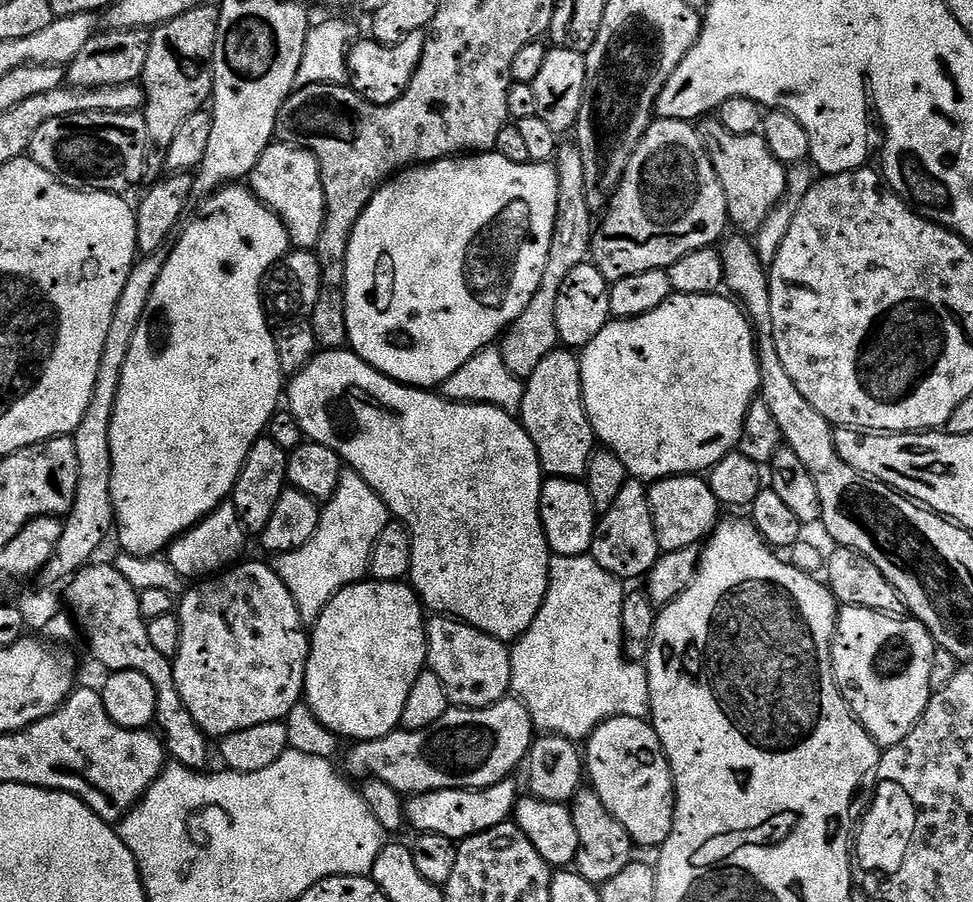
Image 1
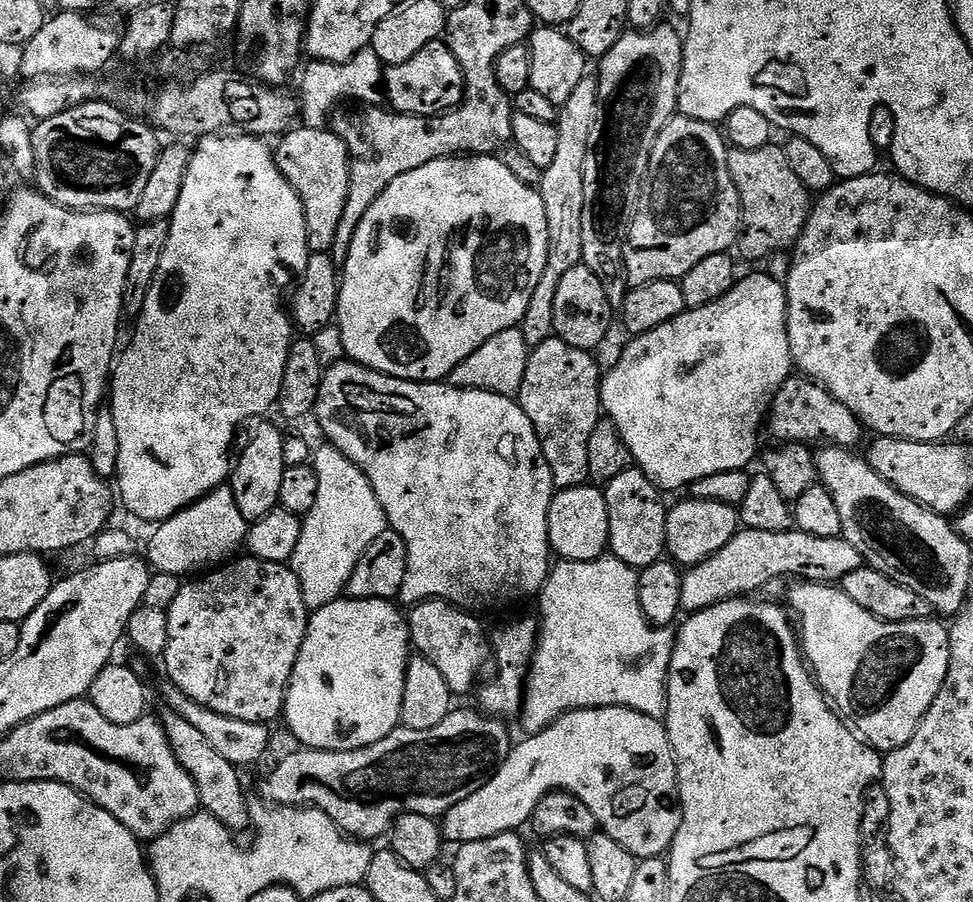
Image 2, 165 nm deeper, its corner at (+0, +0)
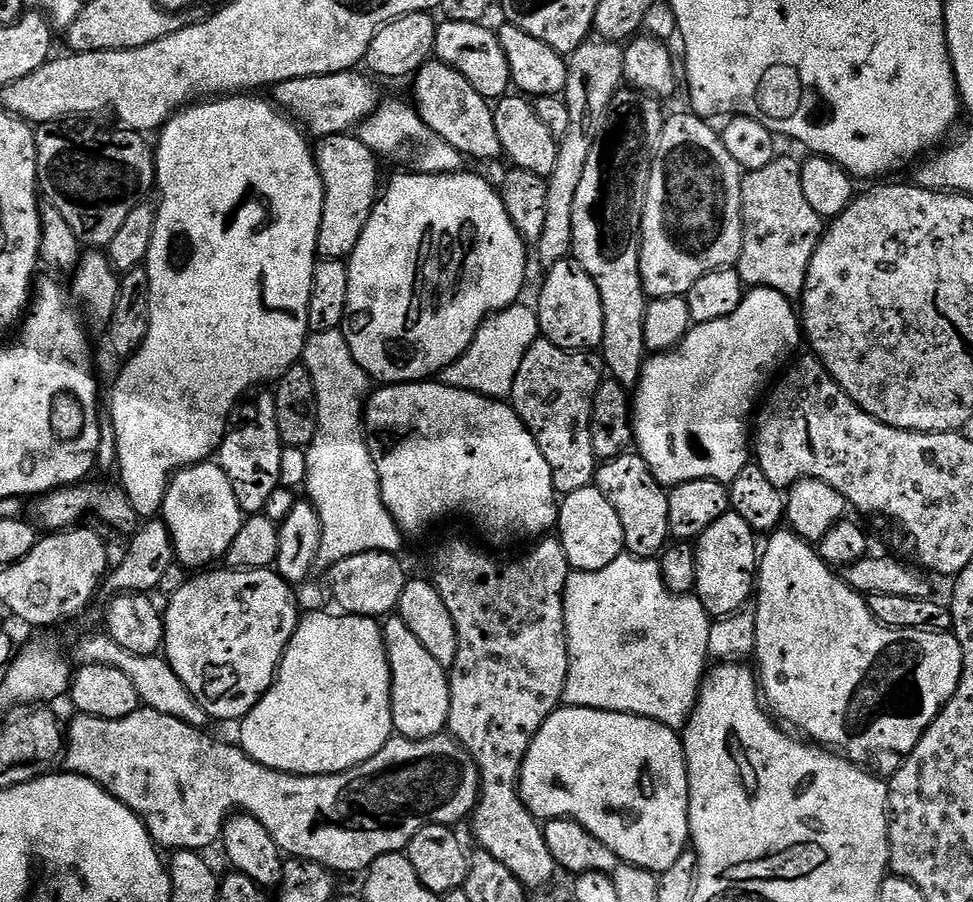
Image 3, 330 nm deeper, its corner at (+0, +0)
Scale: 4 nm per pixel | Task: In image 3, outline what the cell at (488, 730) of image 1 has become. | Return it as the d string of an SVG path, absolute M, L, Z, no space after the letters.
M139 707L135 712L130 713L126 718L117 720L103 720L97 716L86 716L83 714L75 717L77 720L67 725L66 728L66 751L62 761L63 767L69 772L75 772L77 776L90 778L94 783L101 784L118 802L122 802L134 813L139 820L146 826L146 830L152 836L154 841L161 849L172 848L182 852L200 852L208 848L212 843L219 841L224 834L224 823L228 817L233 815L234 810L239 810L245 816L252 816L274 838L274 842L280 847L281 853L298 860L309 860L315 864L320 864L327 868L329 873L336 872L360 872L363 873L378 858L382 858L391 852L404 852L408 844L422 830L431 824L446 824L456 826L460 819L471 817L477 799L480 795L480 772L476 769L476 763L472 761L471 756L452 739L451 735L441 734L431 736L425 740L411 740L399 734L393 735L392 739L374 754L366 762L354 766L345 772L338 774L326 774L325 776L291 776L288 772L279 772L273 768L262 766L254 762L244 753L244 749L235 743L223 744L220 740L211 740L201 729L192 728L186 722L178 718L170 718L170 714L158 714L158 710L153 708Z

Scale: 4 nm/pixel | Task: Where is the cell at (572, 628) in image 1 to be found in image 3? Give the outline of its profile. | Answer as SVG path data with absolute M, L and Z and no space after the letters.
M627 554L619 556L610 566L606 566L597 572L573 571L566 582L564 591L564 617L566 618L566 634L568 635L568 677L564 687L563 703L570 708L597 708L603 712L621 712L622 714L634 714L645 716L668 728L683 729L688 719L692 717L692 711L696 708L696 698L700 694L700 686L706 675L704 663L709 663L707 642L710 639L710 630L713 621L700 597L695 594L679 596L670 590L666 590L666 582L660 576L660 565L655 559L642 560L638 556Z

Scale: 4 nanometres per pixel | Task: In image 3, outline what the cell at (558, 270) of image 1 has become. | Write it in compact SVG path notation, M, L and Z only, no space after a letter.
M589 38L578 46L578 50L567 53L566 59L568 81L562 99L570 110L570 126L566 126L566 134L559 141L558 162L554 162L554 170L546 177L546 227L542 229L542 238L534 245L535 255L536 252L540 255L544 266L569 259L574 234L574 197L578 195L586 161L594 142L598 142L598 130L602 130L610 102L625 83L624 48L615 40Z

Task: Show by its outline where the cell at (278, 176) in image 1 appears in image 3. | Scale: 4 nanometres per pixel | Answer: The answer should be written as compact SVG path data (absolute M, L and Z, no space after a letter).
M355 134L323 137L314 151L324 183L322 226L318 230L316 254L326 260L347 261L354 246L358 246L358 238L362 238L362 230L366 230L366 222L378 199L381 161Z

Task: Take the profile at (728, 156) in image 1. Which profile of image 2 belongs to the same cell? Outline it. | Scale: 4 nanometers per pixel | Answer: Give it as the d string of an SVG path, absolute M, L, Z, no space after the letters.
M773 142L758 150L732 148L728 153L728 169L740 199L743 228L738 249L741 254L748 260L764 262L775 252L788 252L808 221L810 193L798 182L794 170L790 170L783 147Z

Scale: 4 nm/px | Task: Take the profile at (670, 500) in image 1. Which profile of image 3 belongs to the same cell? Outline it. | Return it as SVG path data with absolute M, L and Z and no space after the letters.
M728 511L714 526L710 526L694 541L696 553L696 590L709 617L723 618L733 616L745 607L753 597L754 585L758 575L757 533L746 526L746 521L738 514Z

